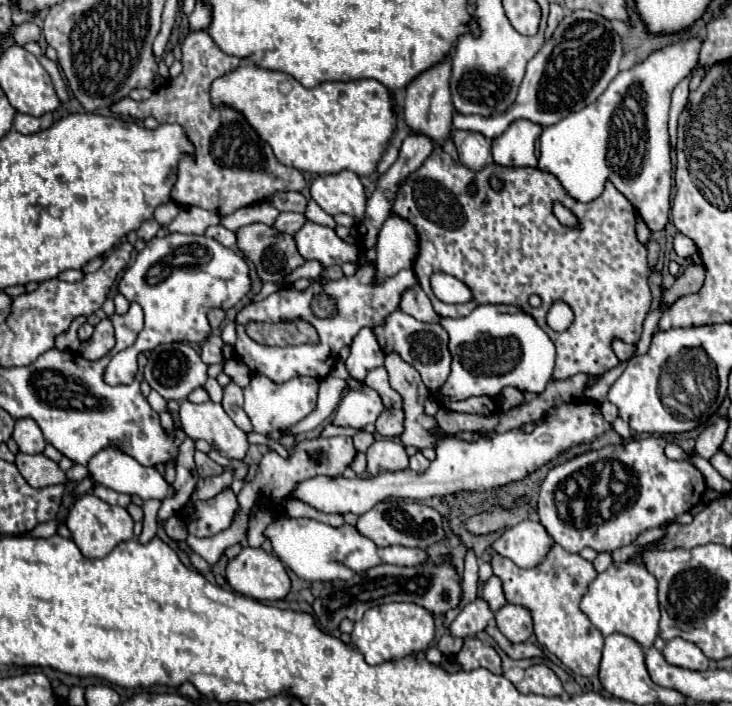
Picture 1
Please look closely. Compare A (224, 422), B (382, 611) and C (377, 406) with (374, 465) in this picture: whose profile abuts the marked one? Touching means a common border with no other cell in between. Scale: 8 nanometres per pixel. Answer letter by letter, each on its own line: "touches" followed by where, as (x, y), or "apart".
A: apart
B: apart
C: apart

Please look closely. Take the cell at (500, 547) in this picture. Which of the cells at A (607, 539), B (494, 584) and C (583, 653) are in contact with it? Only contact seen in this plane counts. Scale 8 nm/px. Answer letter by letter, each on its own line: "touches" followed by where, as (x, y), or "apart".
A: touches (545, 529)
B: apart
C: touches (520, 566)

